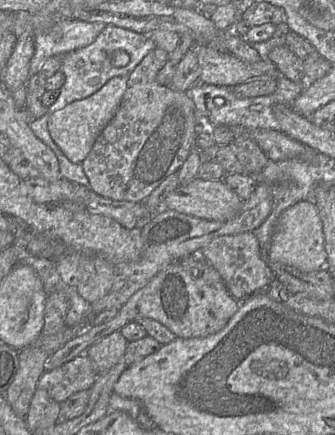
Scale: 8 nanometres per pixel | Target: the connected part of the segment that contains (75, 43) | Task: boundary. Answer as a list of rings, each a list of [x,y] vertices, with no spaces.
[[[64,18],[48,32],[34,36],[35,53],[30,61],[28,80],[37,74],[50,57],[64,56],[90,45],[103,31],[103,22],[86,22]]]

